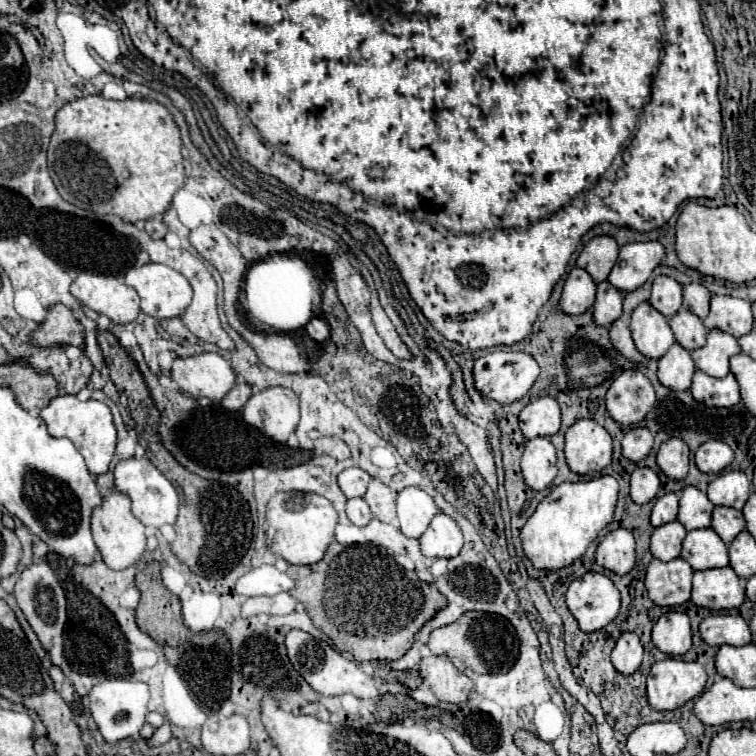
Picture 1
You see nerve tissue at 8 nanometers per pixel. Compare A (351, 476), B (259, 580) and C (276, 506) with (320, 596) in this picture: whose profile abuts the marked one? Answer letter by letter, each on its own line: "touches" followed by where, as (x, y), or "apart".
A: apart
B: touches (294, 582)
C: touches (322, 557)

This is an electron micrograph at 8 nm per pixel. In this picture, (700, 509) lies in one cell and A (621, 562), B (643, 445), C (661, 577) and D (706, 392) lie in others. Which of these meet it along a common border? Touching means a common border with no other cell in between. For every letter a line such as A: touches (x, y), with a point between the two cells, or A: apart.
A: apart
B: apart
C: apart
D: apart

